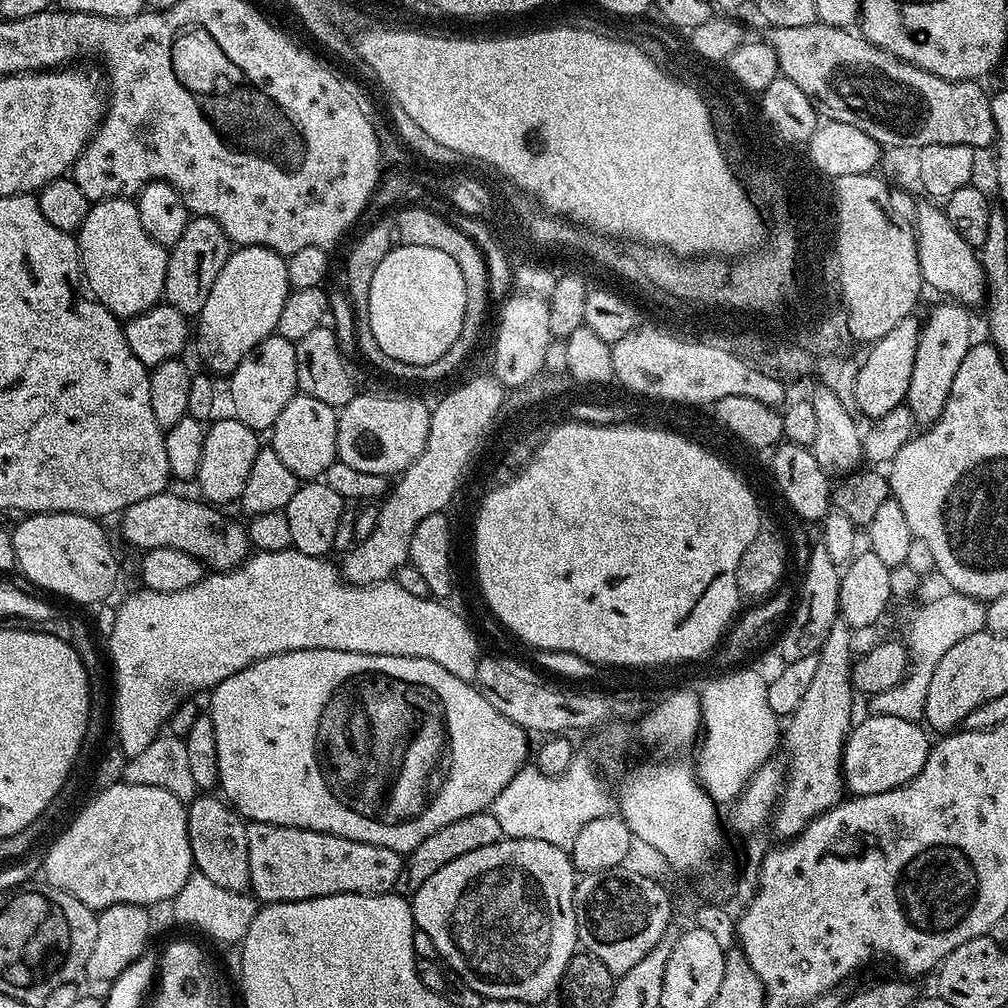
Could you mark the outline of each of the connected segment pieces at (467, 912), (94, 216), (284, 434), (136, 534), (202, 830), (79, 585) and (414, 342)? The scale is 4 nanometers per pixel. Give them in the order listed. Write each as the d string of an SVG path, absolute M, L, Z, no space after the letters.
M505 838L494 846L482 846L482 850L474 850L470 854L462 854L462 858L454 858L454 862L446 862L442 870L438 870L431 878L426 878L422 886L410 898L412 905L412 917L416 919L416 927L421 932L430 934L434 941L437 957L451 971L457 972L478 995L485 998L518 998L518 1002L526 1002L530 1006L536 1006L539 1000L544 1000L552 991L561 987L564 971L570 962L570 958L578 951L576 938L576 915L574 914L574 894L576 893L576 881L578 873L572 865L572 857L565 849L558 846L550 846L550 842L538 842L534 838L522 838L514 840Z
M131 199L101 200L93 203L88 209L86 222L82 222L80 227L78 243L80 267L87 291L99 300L102 306L106 306L106 310L110 310L118 318L131 318L161 303L169 249L163 248L161 244L154 242L154 238L150 238L150 234L146 234L138 218L136 205Z
M297 394L290 402L286 402L282 414L278 414L278 418L272 423L270 447L301 481L312 482L323 477L324 471L338 458L336 455L337 415L337 409L326 406L326 402L318 402L318 398Z
M165 490L150 498L142 498L142 502L134 502L134 506L125 508L119 517L120 532L124 535L125 542L133 544L139 550L186 550L186 554L198 558L217 573L232 571L250 555L247 527L223 516L219 507L196 500L187 500L184 496L175 496L172 490Z
M216 794L197 795L188 809L188 833L195 871L222 886L222 890L247 893L250 888L250 846L246 846L248 824L243 816Z
M41 512L28 514L17 528L11 529L16 555L16 568L24 571L24 576L32 584L53 592L56 596L65 596L76 604L99 605L109 599L116 588L116 556L112 553L112 544L104 533L99 519L83 516L77 512Z
M400 244L389 247L388 253L380 262L378 270L374 270L374 282L370 282L370 330L374 330L374 339L380 340L392 356L400 356L400 360L436 360L440 352L444 352L453 346L458 338L458 334L464 325L464 315L466 314L466 282L462 278L462 270L458 270L458 262L450 258L450 254L442 254L442 250L430 250L430 246L410 246Z

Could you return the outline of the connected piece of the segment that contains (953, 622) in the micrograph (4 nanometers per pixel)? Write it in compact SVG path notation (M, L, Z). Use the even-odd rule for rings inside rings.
M945 591L945 596L929 602L912 616L908 624L908 640L906 647L910 657L908 675L902 683L890 690L882 690L882 694L871 697L871 711L878 716L890 718L906 718L919 721L926 706L926 690L930 690L930 678L934 678L934 666L942 662L942 654L951 650L962 638L970 638L970 634L978 634L986 629L987 603L975 600L961 592Z

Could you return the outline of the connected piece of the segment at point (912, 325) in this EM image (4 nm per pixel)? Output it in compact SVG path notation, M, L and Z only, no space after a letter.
M909 318L898 322L890 334L875 341L868 352L868 357L861 359L857 381L854 384L855 407L867 418L878 418L890 414L899 404L905 403L910 386L910 370L914 370L914 354L920 337L920 324Z

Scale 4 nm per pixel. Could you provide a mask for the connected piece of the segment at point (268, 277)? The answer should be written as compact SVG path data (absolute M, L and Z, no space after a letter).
M262 246L237 247L226 266L222 266L222 274L218 274L214 281L210 298L206 298L206 306L202 306L194 324L194 348L196 344L205 366L209 368L205 369L212 374L231 374L246 354L275 333L289 291L285 257Z

